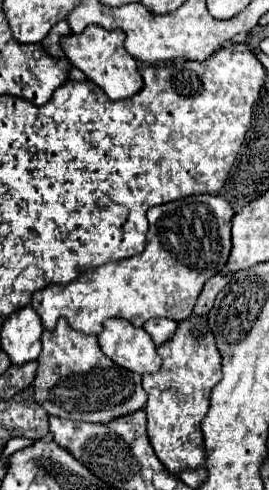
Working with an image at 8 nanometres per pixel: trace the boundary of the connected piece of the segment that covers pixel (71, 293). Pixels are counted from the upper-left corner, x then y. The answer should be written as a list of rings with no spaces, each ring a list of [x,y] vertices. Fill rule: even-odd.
[[[197,194],[153,206],[147,212],[147,246],[139,256],[91,268],[65,286],[49,284],[33,294],[31,306],[47,330],[53,330],[57,318],[65,316],[69,326],[95,336],[101,334],[107,318],[123,318],[133,326],[143,326],[149,318],[187,320],[203,284],[219,274],[229,258],[233,214],[231,204],[217,194]]]

